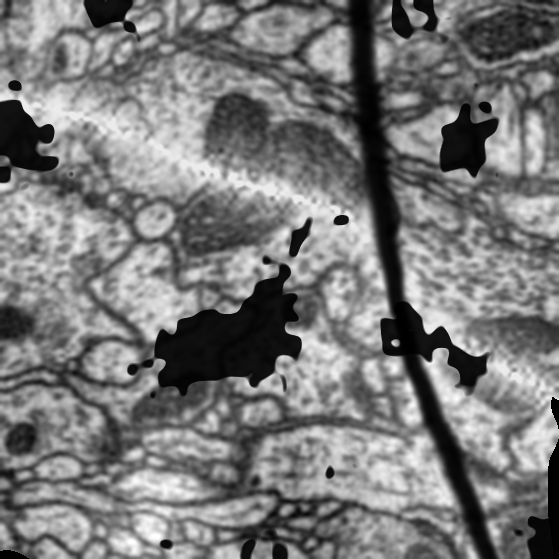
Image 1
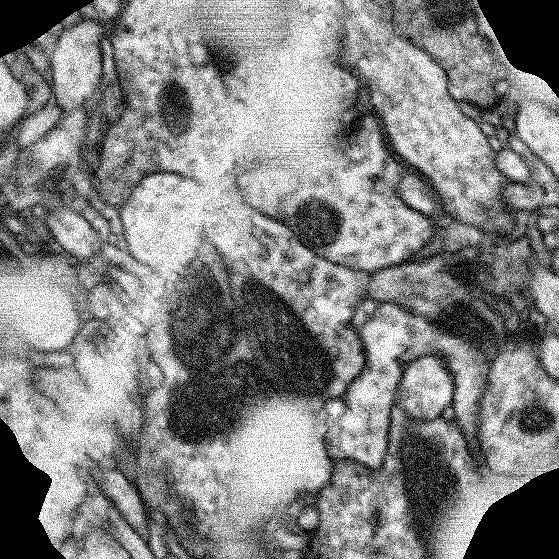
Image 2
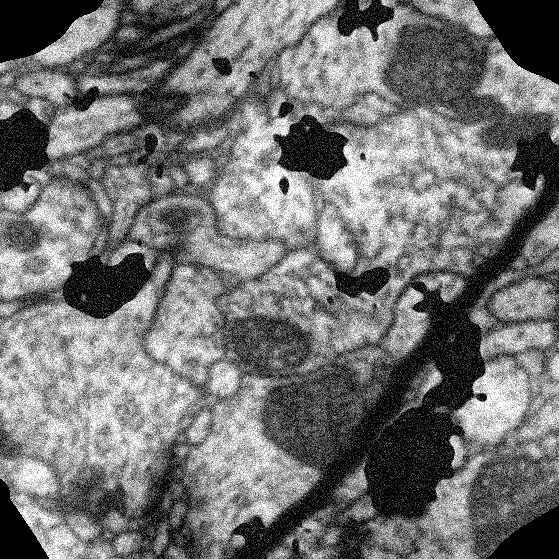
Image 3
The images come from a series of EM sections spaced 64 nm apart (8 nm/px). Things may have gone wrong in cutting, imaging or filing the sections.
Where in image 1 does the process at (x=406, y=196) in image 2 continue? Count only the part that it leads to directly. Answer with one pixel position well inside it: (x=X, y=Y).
(x=258, y=414)

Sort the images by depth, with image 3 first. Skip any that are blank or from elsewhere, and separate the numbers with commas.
3, 1, 2

